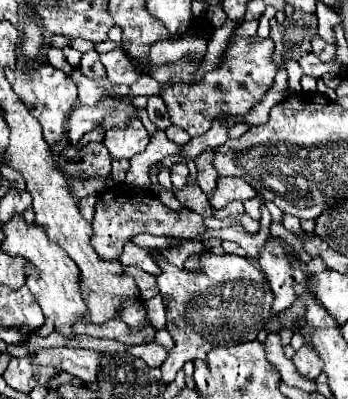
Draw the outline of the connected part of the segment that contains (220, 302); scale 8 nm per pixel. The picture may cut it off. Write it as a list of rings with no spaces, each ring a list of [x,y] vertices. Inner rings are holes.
[[[204,254],[198,274],[180,270],[164,258],[158,258],[158,266],[162,268],[158,288],[168,310],[166,330],[174,340],[174,348],[160,366],[164,382],[172,382],[184,362],[204,358],[214,348],[256,340],[258,332],[272,316],[274,292],[264,272],[248,258],[234,254]]]

